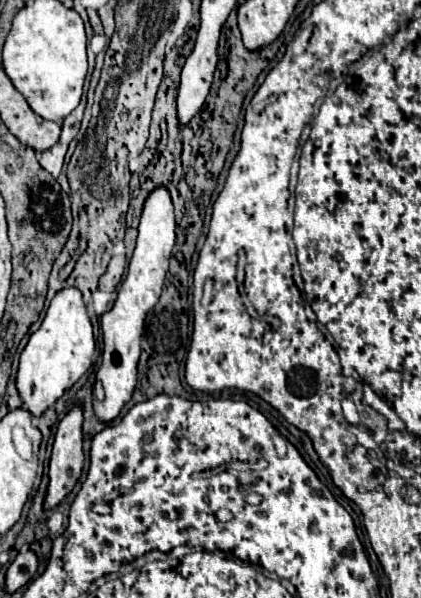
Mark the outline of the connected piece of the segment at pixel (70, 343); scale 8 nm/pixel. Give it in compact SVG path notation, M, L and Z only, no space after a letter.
M75 287L59 291L53 297L41 327L35 333L31 333L19 357L15 385L23 401L23 407L29 409L33 417L39 417L51 405L55 405L55 401L87 373L87 369L91 367L93 351L95 351L93 329L89 315L85 311L85 303L81 299L81 291Z

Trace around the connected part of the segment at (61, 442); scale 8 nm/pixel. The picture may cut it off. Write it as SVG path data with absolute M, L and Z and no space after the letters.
M73 407L59 423L55 443L49 459L49 487L43 501L43 509L55 509L73 491L83 471L83 413L81 407Z

